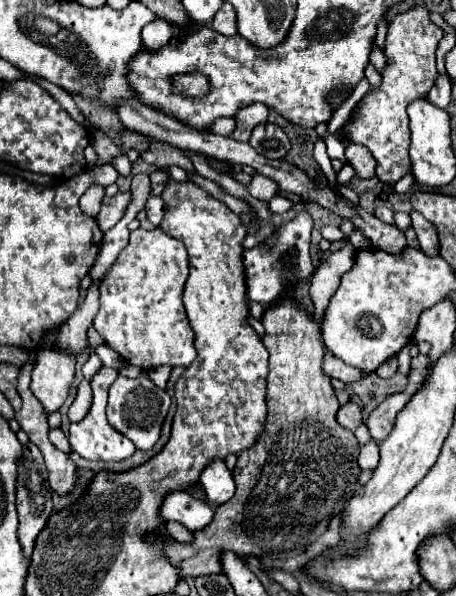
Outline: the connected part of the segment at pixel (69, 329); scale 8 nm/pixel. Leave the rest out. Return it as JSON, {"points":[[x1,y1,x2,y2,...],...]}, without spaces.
{"points":[[99,282,91,284,83,304,79,304,79,308,71,314,71,318,61,324,55,346,65,348,73,354,79,354,87,346,87,328,91,326,91,322,97,314,97,308,99,308,99,290,97,290,97,286,99,286]]}

